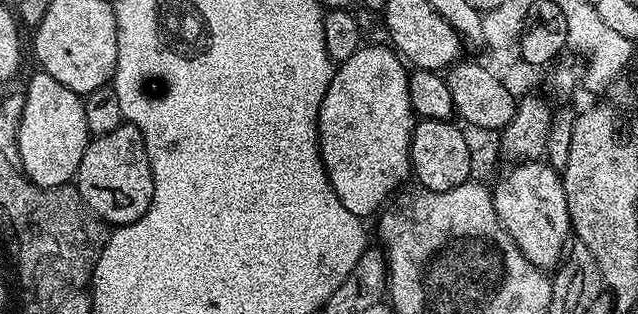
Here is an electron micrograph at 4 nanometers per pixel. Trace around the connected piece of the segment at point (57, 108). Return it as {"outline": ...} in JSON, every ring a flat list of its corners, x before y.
{"outline":[[47,71,36,72,27,83,27,91,22,92,23,112,17,137,19,163,23,174,37,186,66,187,78,176,81,157,89,142,83,100]]}

